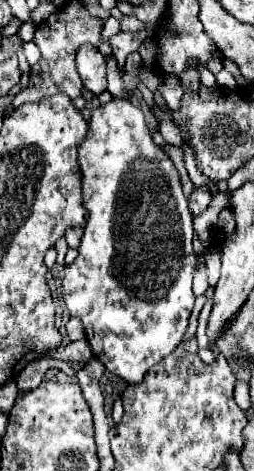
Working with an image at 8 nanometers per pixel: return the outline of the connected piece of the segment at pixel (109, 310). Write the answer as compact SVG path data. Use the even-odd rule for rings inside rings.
M113 97L109 103L99 105L97 109L93 109L91 119L89 119L89 133L87 139L81 143L79 147L79 163L81 163L81 171L83 171L83 205L89 211L89 221L85 225L83 237L81 237L81 245L79 245L79 255L77 259L65 267L65 277L63 277L63 299L67 303L67 309L71 315L79 317L83 321L83 329L85 329L85 337L91 345L93 355L117 377L121 377L127 383L141 383L143 375L163 357L167 357L181 341L183 335L187 331L189 325L189 317L195 305L195 295L191 291L191 281L193 281L193 271L197 265L197 255L191 247L191 239L193 239L193 217L191 211L187 207L187 199L183 197L181 191L181 181L177 175L177 169L173 165L173 161L169 159L169 155L153 143L151 139L151 131L145 125L143 119L143 111L135 105L131 105L127 99L117 99Z

